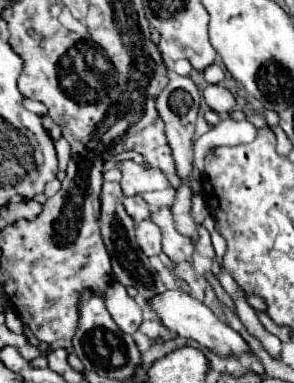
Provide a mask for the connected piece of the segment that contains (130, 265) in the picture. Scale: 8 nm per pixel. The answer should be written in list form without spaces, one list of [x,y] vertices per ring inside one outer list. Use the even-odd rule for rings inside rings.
[[[104,182],[102,186],[102,216],[100,216],[100,228],[102,228],[102,240],[108,248],[108,254],[112,258],[112,270],[116,280],[122,286],[134,286],[138,290],[138,294],[144,298],[144,302],[150,302],[156,294],[166,292],[168,288],[162,284],[162,280],[158,278],[154,266],[150,264],[148,256],[136,246],[134,240],[134,222],[132,218],[128,218],[124,206],[122,206],[122,190],[118,182]]]

